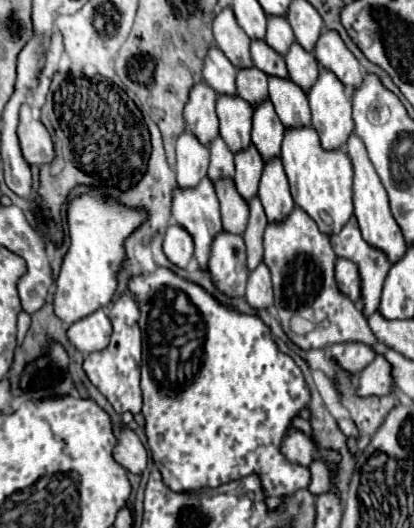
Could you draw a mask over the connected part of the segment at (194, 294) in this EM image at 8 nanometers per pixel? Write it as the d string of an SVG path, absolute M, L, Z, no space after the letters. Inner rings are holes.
M157 267L153 275L131 277L129 289L137 295L141 309L141 413L145 417L149 449L163 475L163 483L173 491L197 491L201 487L219 487L255 473L261 479L269 511L279 509L283 497L307 489L311 483L309 467L291 463L281 453L281 443L291 429L293 419L309 405L311 395L301 369L289 355L283 355L277 349L269 327L255 315L241 315L219 305L199 285L185 281L163 267Z

